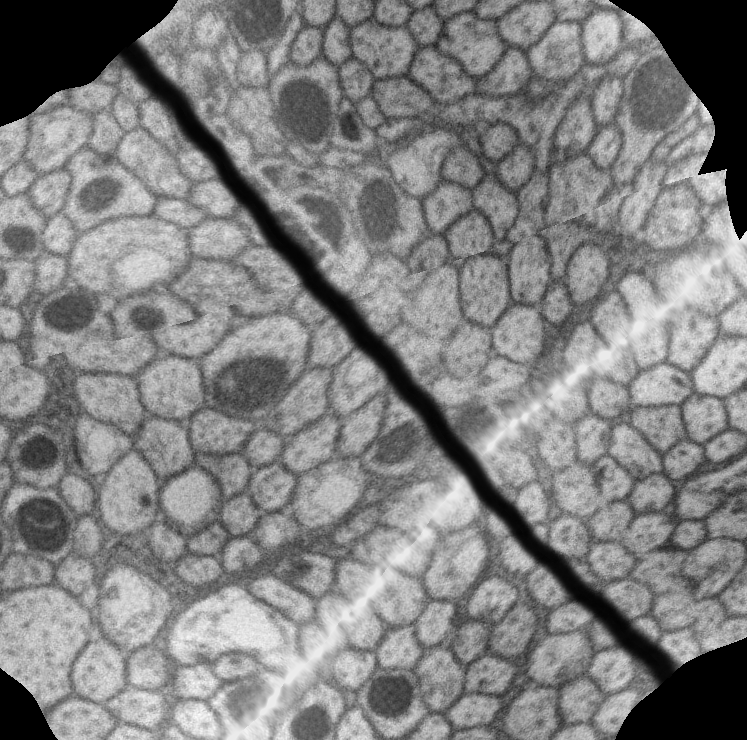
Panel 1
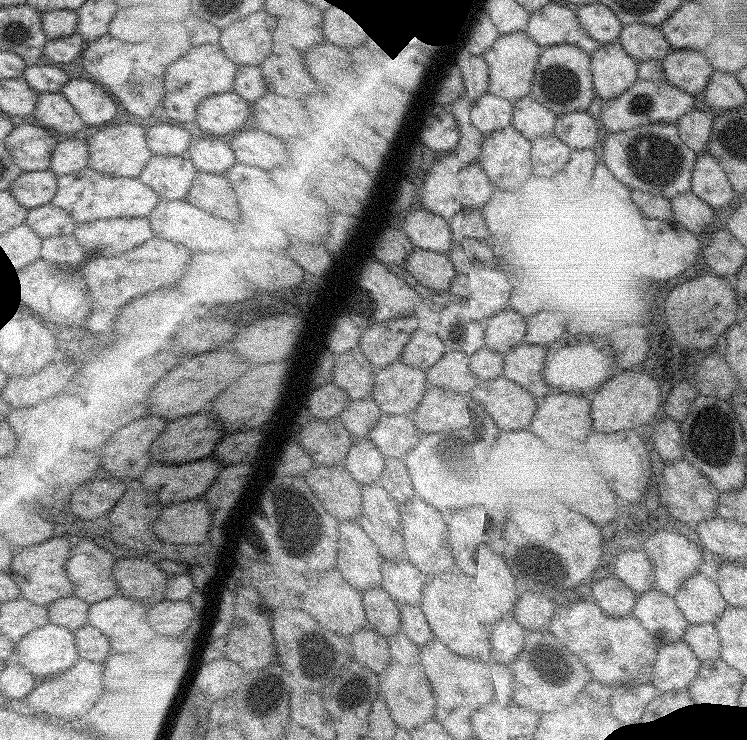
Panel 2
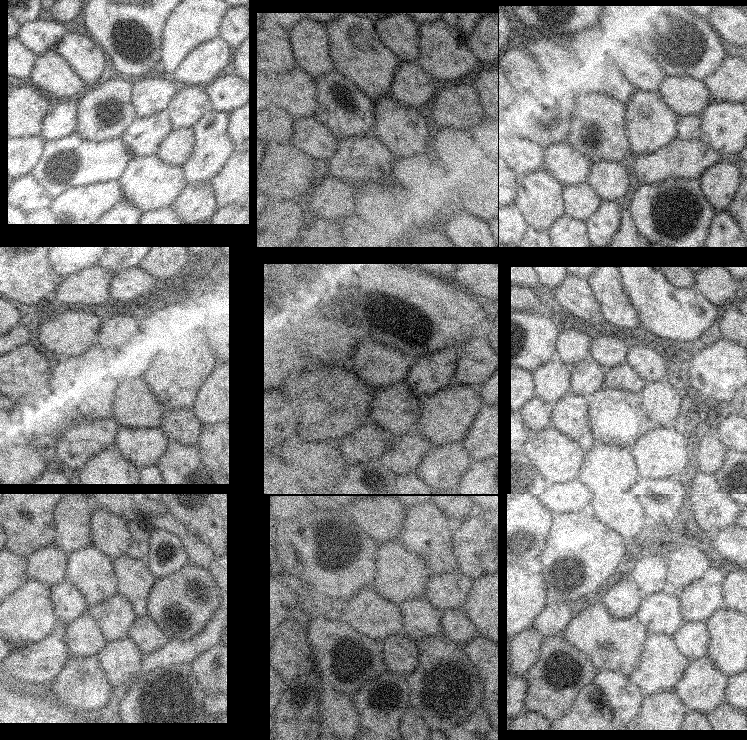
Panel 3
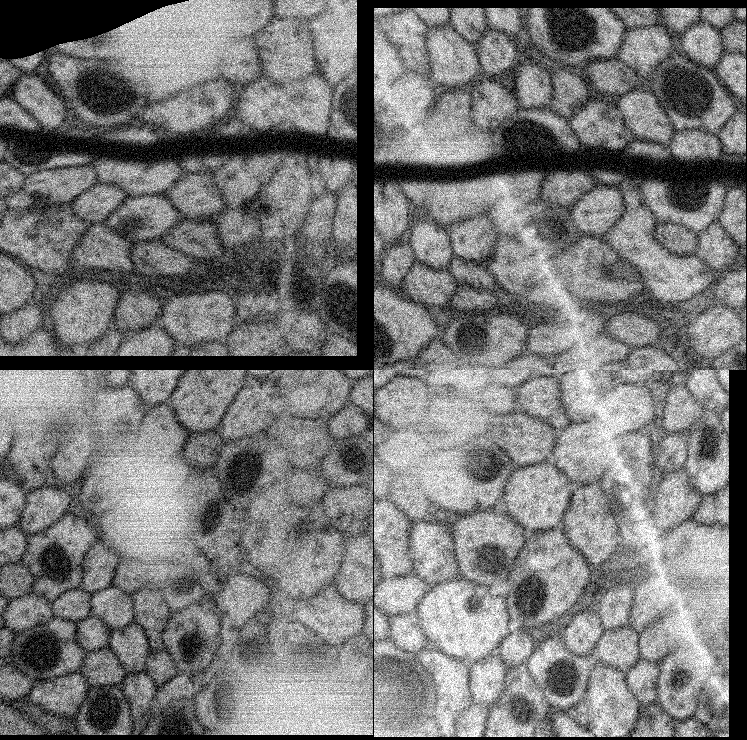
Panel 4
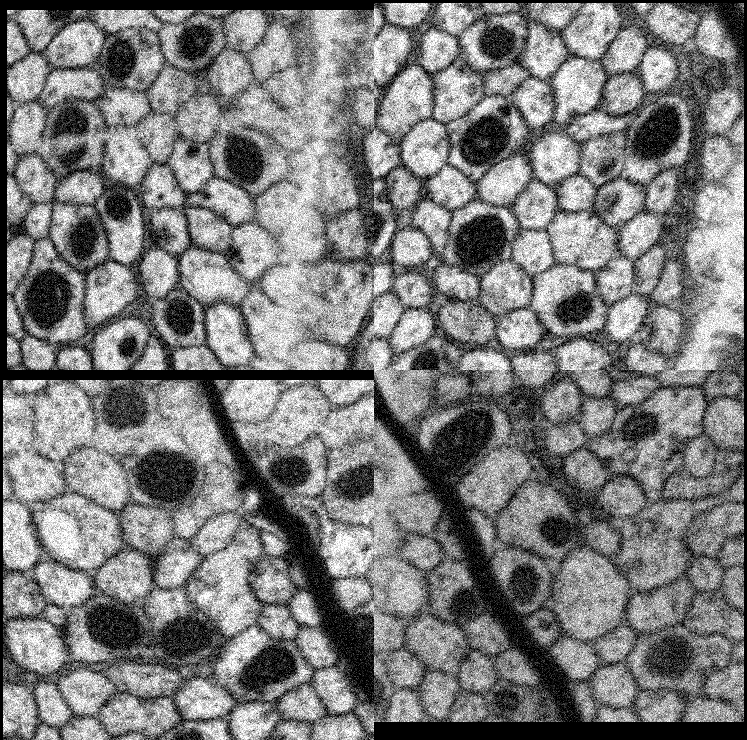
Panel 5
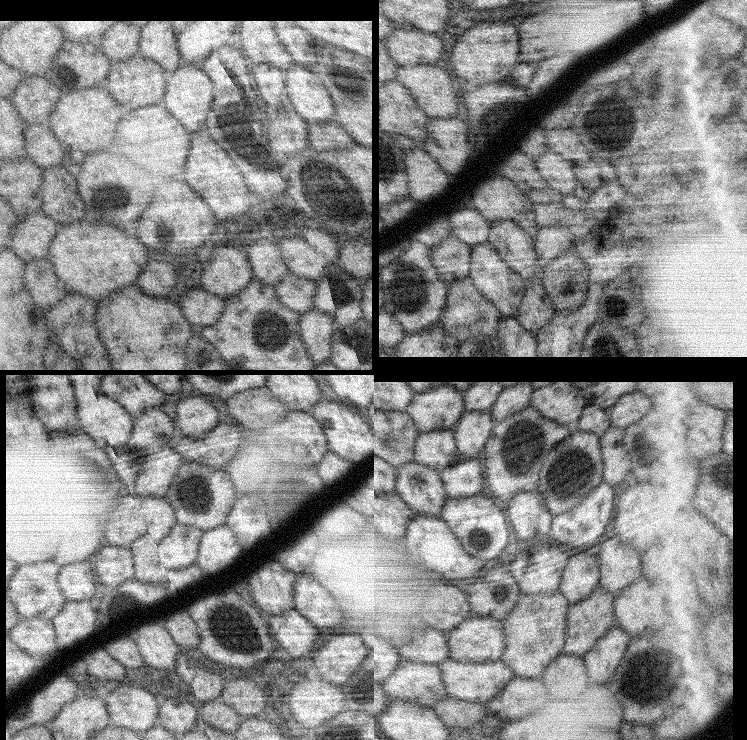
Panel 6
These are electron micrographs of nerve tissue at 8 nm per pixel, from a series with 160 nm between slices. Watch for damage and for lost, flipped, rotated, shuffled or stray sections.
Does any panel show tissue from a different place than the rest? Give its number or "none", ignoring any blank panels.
none

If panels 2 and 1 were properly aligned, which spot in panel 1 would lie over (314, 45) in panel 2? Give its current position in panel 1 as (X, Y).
(647, 602)

